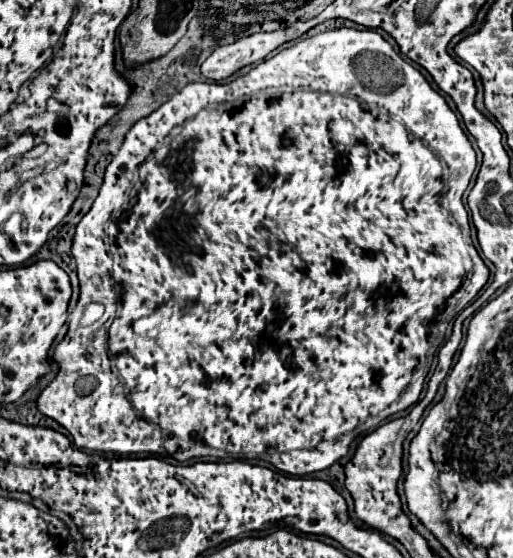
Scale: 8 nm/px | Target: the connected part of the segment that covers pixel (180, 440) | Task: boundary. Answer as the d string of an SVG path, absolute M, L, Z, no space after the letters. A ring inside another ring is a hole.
M338 28L338 30L328 30L322 34L316 34L312 38L304 38L296 42L294 46L278 52L266 62L260 62L254 66L246 76L238 76L232 82L190 82L186 84L172 100L162 104L158 110L154 110L150 116L142 118L132 126L132 130L126 134L122 148L118 154L112 158L112 162L106 168L104 184L102 186L116 186L114 190L100 190L98 198L94 200L92 208L82 216L82 220L76 226L74 240L72 240L72 256L76 258L78 264L78 280L80 280L80 295L75 306L73 317L69 317L69 326L66 336L56 344L52 360L58 364L58 374L50 380L50 384L42 390L38 396L38 410L54 418L60 426L64 426L74 440L74 446L80 450L88 452L104 452L104 454L118 454L118 456L128 456L128 454L160 454L160 456L170 456L178 462L184 462L188 458L200 458L200 456L210 456L212 450L220 450L226 456L234 460L264 460L276 466L284 474L294 474L294 476L304 476L312 474L318 470L330 468L334 462L344 458L350 452L352 442L382 424L388 416L406 410L410 404L418 402L420 392L424 388L424 380L428 376L428 371L432 363L432 356L428 356L430 348L438 348L442 338L446 334L448 324L478 296L478 292L484 288L488 282L490 270L484 264L482 256L476 252L471 240L470 224L468 224L468 214L462 206L462 194L468 188L470 176L476 168L476 154L474 148L470 146L468 136L460 128L460 122L456 118L456 112L450 108L448 100L434 90L426 78L410 66L376 30L368 28ZM378 84L398 84L392 90L378 90Z

